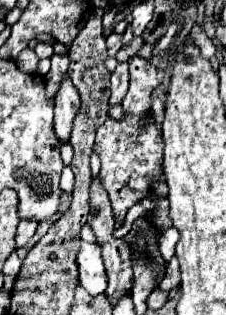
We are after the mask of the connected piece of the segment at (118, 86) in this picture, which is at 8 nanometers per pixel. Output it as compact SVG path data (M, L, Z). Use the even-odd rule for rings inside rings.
M118 63L118 67L114 69L112 77L112 95L110 95L110 107L116 107L122 103L126 89L128 89L128 65L126 63Z

